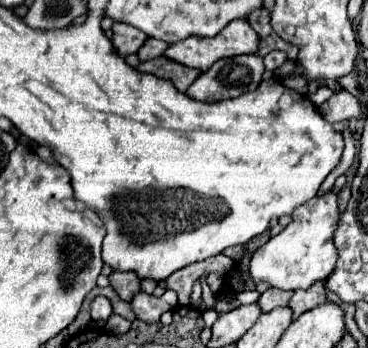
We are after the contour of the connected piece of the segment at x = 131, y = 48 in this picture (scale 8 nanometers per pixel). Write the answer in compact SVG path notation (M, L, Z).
M114 23L112 31L114 31L112 47L122 57L136 53L142 47L142 43L146 41L146 35L140 29L134 29L132 25L126 25L126 23Z

